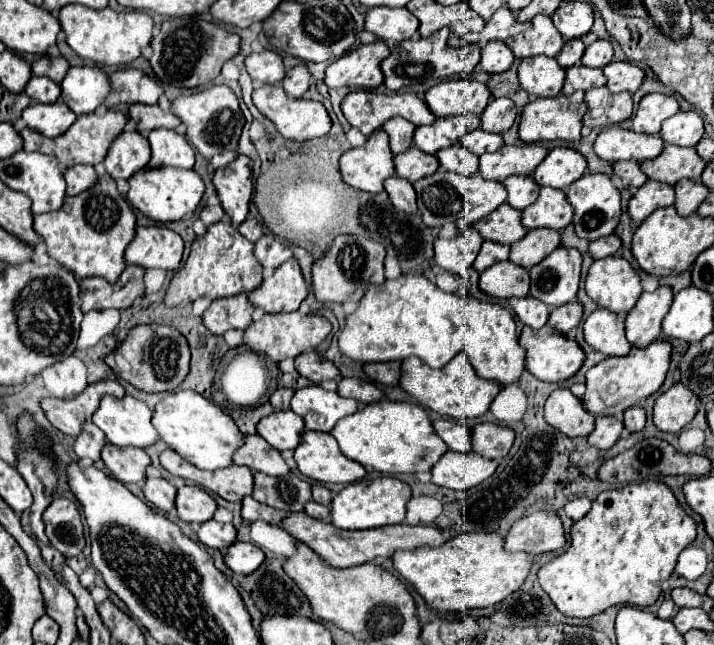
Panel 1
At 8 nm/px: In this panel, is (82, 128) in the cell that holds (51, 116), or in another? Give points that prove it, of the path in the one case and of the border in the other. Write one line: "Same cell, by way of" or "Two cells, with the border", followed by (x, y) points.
Two cells, with the border (23, 126), (27, 126), (29, 129), (45, 137), (55, 138), (65, 133), (77, 120), (78, 116)

